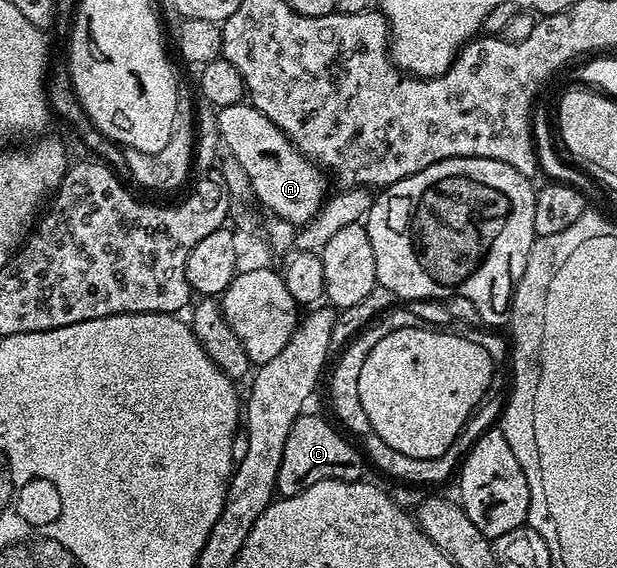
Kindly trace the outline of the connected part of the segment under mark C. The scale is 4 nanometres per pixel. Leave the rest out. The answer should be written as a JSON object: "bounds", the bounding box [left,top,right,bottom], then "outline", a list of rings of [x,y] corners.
{"bounds":[277,414,362,496],"outline":[[[309,414],[300,415],[295,425],[291,425],[291,433],[287,433],[287,443],[283,445],[283,459],[279,461],[277,474],[278,496],[298,495],[303,489],[328,479],[342,479],[348,483],[355,483],[362,478],[362,452],[358,448],[357,452],[348,443],[350,440],[332,422],[329,424],[327,420]]]}

